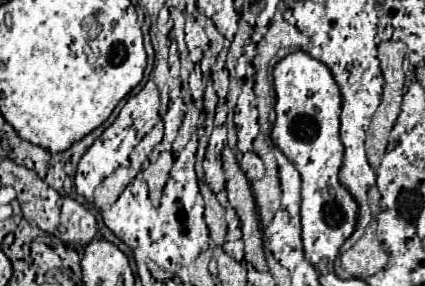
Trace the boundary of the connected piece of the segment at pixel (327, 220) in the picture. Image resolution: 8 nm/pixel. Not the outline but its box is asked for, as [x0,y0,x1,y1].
[272,50,358,242]

